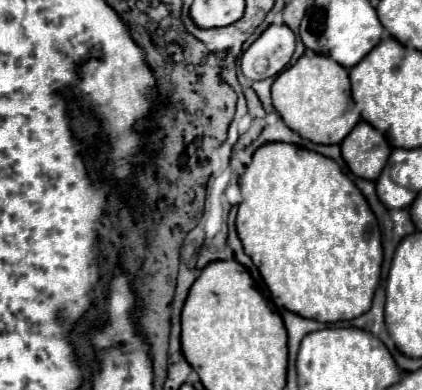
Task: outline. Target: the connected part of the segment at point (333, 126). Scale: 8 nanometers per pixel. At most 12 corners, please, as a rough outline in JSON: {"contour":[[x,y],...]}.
{"contour":[[303,55],[271,99],[289,129],[339,145],[361,121],[347,69]]}

